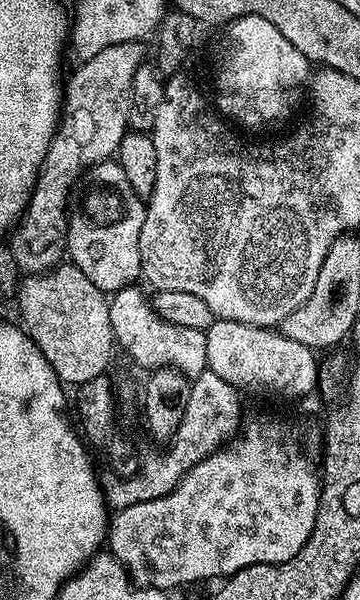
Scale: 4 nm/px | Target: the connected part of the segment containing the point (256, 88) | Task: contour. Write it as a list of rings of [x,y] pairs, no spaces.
[[[264,16],[235,18],[226,23],[221,34],[218,67],[214,70],[214,98],[212,94],[217,113],[242,126],[270,126],[288,117],[298,97],[301,94],[303,97],[304,87],[311,81],[312,63],[292,48],[280,28],[268,24]]]

